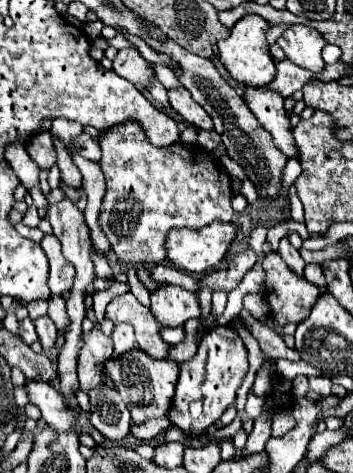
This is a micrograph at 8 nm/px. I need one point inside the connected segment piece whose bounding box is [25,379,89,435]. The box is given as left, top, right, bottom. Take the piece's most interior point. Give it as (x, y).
(52, 406)

